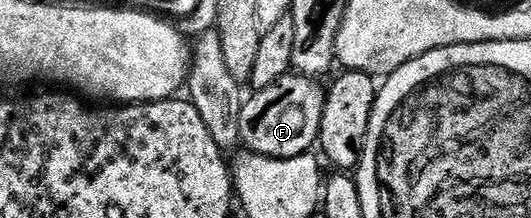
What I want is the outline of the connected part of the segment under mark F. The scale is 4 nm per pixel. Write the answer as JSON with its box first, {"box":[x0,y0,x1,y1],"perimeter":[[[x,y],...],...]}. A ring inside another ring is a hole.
{"box":[238,71,326,157],"perimeter":[[[289,71],[264,89],[257,89],[243,98],[238,115],[239,144],[245,150],[267,157],[293,157],[309,152],[320,136],[320,120],[324,110],[326,89],[314,77]]]}

